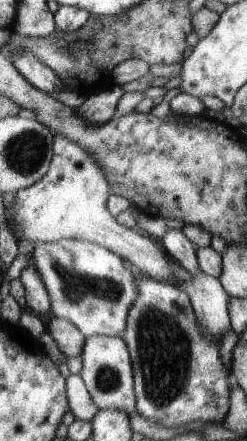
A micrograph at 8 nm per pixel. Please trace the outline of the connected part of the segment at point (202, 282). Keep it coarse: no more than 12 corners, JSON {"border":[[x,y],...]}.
{"border":[[188,273],[179,288],[204,334],[231,330],[230,296],[218,278]]}

